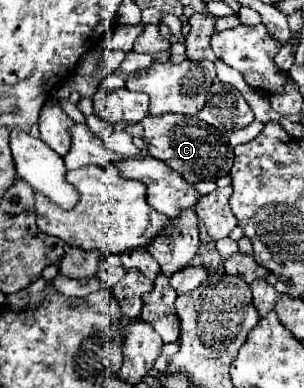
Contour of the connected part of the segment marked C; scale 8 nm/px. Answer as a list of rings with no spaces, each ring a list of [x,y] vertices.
[[[145,116],[141,122],[129,126],[127,132],[131,136],[139,136],[153,158],[179,172],[189,184],[197,184],[201,180],[217,180],[219,176],[229,174],[233,166],[233,146],[229,144],[229,132],[221,132],[219,128],[205,124],[199,120],[199,116]]]

